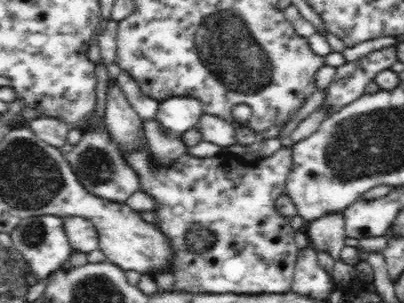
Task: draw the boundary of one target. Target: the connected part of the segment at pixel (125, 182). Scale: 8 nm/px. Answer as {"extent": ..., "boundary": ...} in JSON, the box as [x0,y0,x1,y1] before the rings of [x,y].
{"extent":[64,119,141,203],"boundary":[[[103,119],[94,133],[83,133],[82,139],[68,153],[64,153],[80,184],[93,195],[108,201],[123,203],[134,193],[141,191],[140,177],[123,157],[119,148],[111,141]]]}

